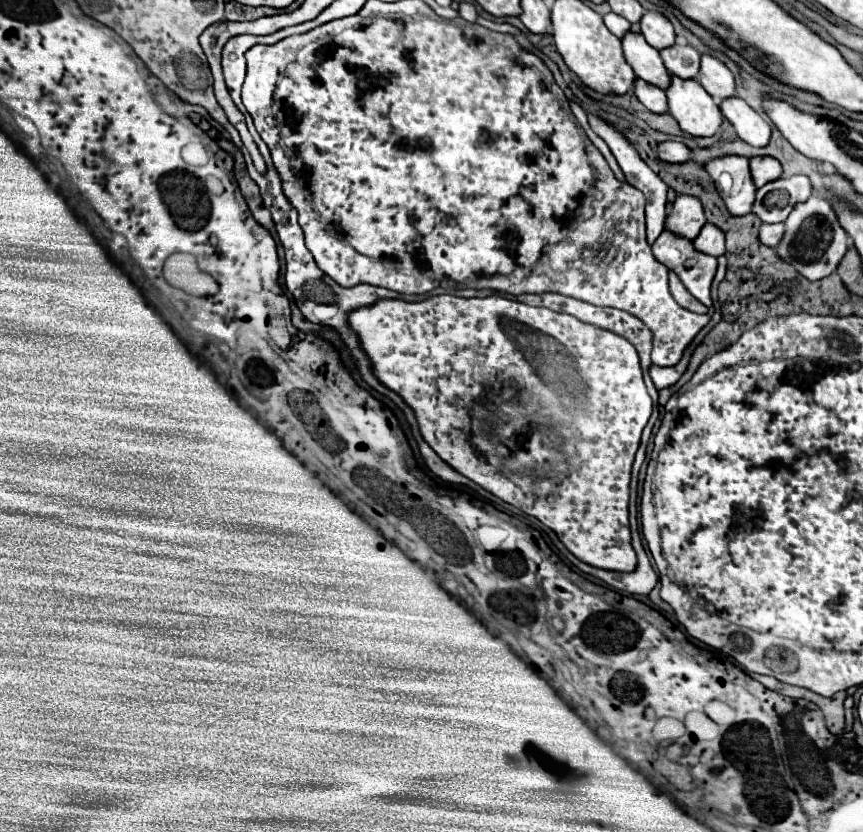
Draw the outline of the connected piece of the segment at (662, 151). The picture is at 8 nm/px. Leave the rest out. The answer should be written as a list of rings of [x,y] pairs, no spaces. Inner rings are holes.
[[[661,142],[659,144],[659,158],[663,162],[687,162],[691,160],[693,150],[687,148],[683,142]]]

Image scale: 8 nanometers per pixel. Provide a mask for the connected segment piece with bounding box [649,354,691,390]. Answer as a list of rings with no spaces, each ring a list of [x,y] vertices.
[[[683,354],[681,362],[677,362],[675,366],[655,366],[655,364],[651,364],[649,376],[655,382],[655,388],[661,390],[661,388],[667,388],[667,386],[675,384],[681,378],[681,374],[685,372],[685,368],[689,364],[689,358],[691,358],[691,354]]]

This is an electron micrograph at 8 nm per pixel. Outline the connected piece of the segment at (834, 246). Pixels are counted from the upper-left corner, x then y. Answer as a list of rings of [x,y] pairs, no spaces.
[[[811,196],[807,202],[801,202],[793,208],[785,220],[785,236],[777,246],[777,254],[789,262],[799,274],[807,280],[821,280],[829,276],[847,250],[847,232],[837,222],[837,216],[829,202],[819,196]]]

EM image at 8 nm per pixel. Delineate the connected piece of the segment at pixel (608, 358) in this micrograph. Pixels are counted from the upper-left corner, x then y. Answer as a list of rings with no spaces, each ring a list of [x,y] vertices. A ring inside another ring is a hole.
[[[433,296],[421,302],[379,300],[375,306],[355,310],[349,316],[349,324],[359,334],[361,346],[365,348],[367,356],[373,362],[375,376],[387,388],[401,394],[401,398],[413,408],[423,438],[449,466],[453,466],[469,480],[477,482],[487,492],[495,494],[497,498],[505,500],[507,504],[519,510],[525,510],[527,514],[535,516],[539,522],[555,530],[565,548],[571,554],[575,554],[581,562],[615,572],[635,570],[637,556],[631,544],[629,512],[627,512],[629,480],[643,428],[651,416],[651,396],[645,388],[639,356],[631,342],[609,330],[585,324],[573,316],[559,314],[547,308],[533,308],[501,296],[487,296],[487,298]],[[483,382],[503,382],[505,388],[507,382],[511,382],[513,386],[519,388],[519,392],[527,392],[536,399],[541,399],[542,405],[562,410],[559,417],[555,418],[557,425],[550,427],[552,436],[551,438],[547,436],[547,444],[543,440],[543,432],[533,432],[529,444],[517,448],[513,462],[515,466],[511,464],[511,468],[521,472],[521,468],[535,468],[537,462],[549,462],[549,464],[563,462],[565,458],[559,454],[561,438],[559,436],[555,438],[553,435],[557,430],[561,435],[568,434],[567,437],[575,441],[575,454],[579,458],[579,464],[561,474],[563,478],[553,474],[551,476],[553,490],[547,496],[539,498],[533,496],[531,492],[523,492],[521,486],[517,486],[511,478],[497,472],[483,454],[475,454],[469,424],[471,424],[471,404],[477,400],[485,402],[484,407],[489,411],[487,431],[496,441],[507,441],[507,438],[515,440],[515,436],[527,434],[531,426],[535,426],[531,418],[525,414],[525,410],[517,404],[515,390],[505,392],[499,401],[497,399],[494,401],[491,400],[491,390],[487,390]],[[573,422],[577,422],[579,434],[569,431]]]

